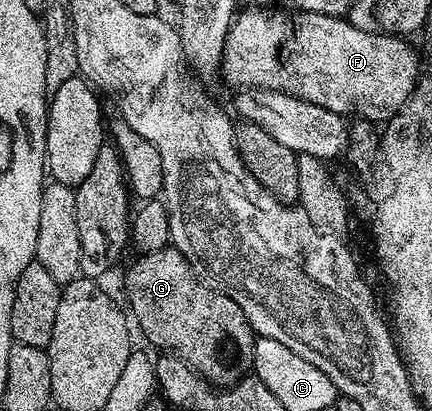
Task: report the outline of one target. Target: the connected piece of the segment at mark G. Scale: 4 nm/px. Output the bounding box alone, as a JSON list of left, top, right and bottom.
[123,245,256,387]

